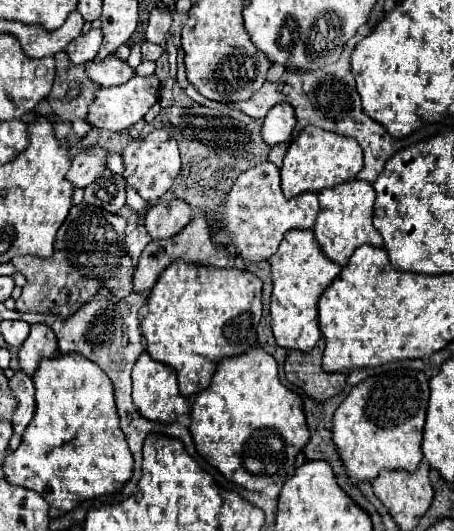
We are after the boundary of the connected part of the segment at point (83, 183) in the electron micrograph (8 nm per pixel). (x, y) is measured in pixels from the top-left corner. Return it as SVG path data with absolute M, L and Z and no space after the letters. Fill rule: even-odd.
M94 145L72 159L72 167L66 173L66 179L74 187L88 187L108 169L108 149Z

